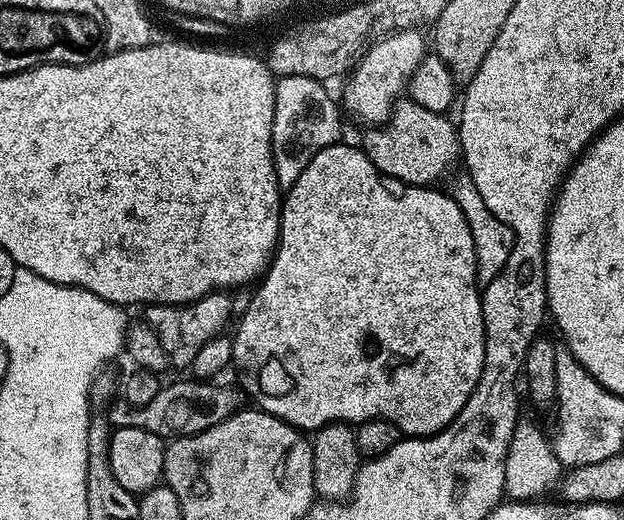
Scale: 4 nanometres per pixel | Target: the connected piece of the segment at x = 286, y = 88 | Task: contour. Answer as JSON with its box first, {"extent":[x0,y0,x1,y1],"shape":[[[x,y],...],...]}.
{"extent":[271,76,342,188],"shape":[[[285,76],[276,82],[271,149],[280,188],[290,188],[313,155],[327,146],[338,144],[342,138],[340,106],[325,88],[324,82],[311,76]]]}

